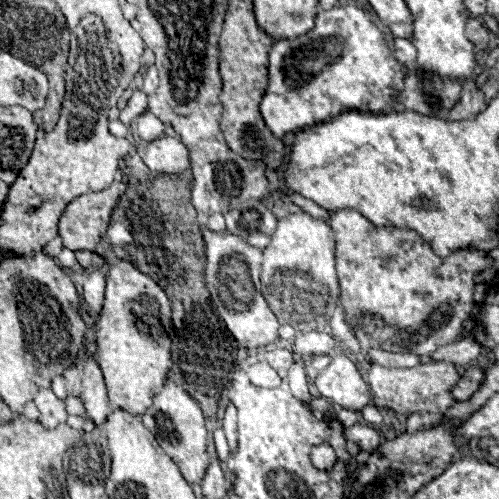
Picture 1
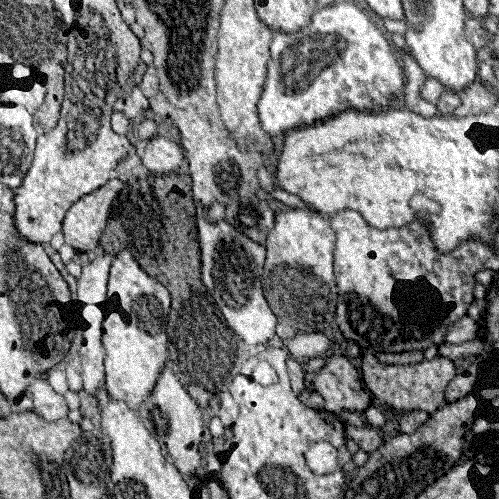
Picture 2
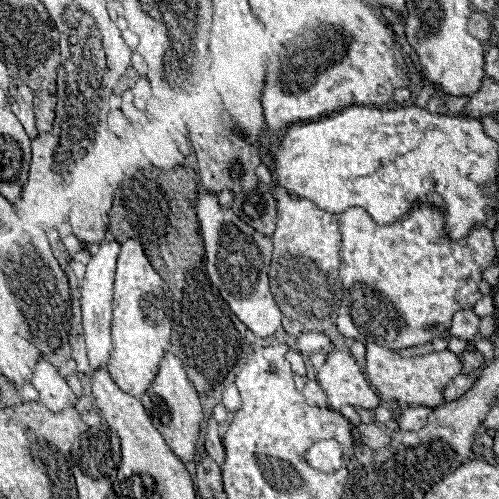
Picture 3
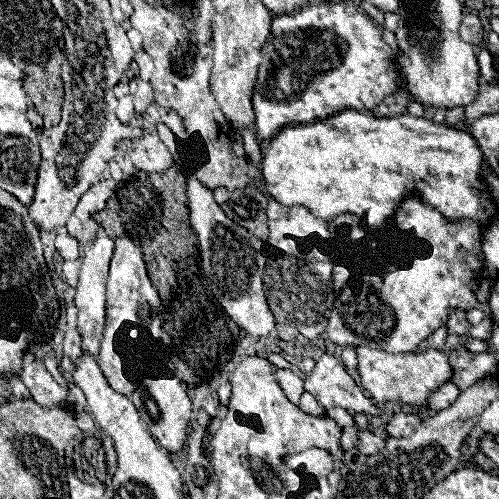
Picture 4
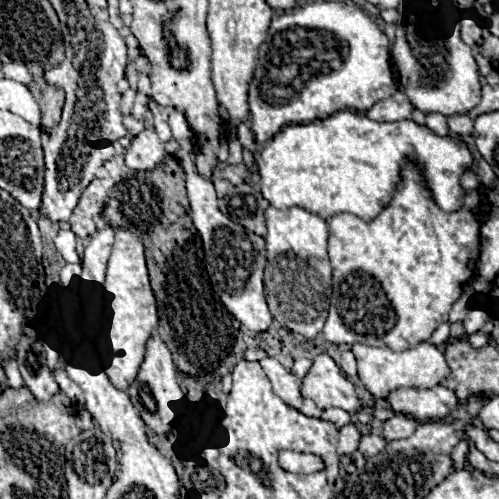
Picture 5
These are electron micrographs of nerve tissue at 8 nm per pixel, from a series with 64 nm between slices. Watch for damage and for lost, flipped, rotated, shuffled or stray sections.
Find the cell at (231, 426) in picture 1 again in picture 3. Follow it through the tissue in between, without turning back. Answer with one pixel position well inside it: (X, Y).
(231, 401)

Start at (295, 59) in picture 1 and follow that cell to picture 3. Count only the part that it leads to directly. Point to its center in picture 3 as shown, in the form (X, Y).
(313, 74)

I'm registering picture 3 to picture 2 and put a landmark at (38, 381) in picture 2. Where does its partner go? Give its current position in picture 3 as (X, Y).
(44, 377)

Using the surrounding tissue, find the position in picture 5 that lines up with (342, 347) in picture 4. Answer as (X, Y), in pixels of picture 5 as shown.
(342, 347)

